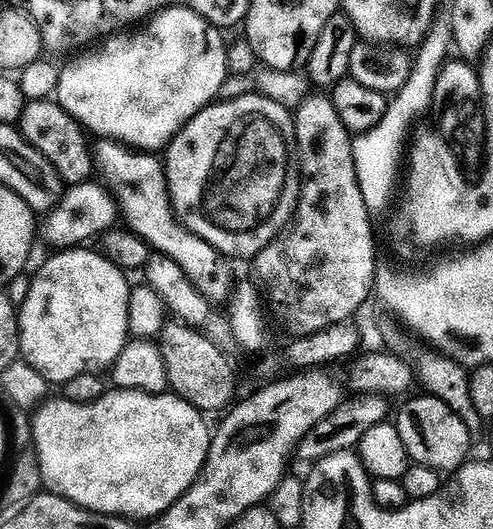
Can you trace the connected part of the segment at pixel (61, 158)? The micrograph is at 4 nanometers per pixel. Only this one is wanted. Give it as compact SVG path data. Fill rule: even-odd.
M52 99L29 102L20 118L18 130L24 140L39 153L41 160L53 172L56 170L65 179L65 184L86 183L93 178L93 150L90 145L88 147L88 141L82 135L84 134L83 128L73 119L72 114L60 106L59 102Z

